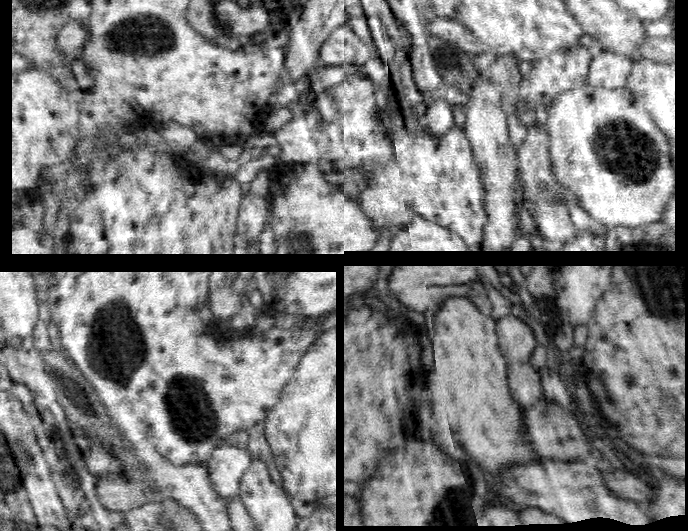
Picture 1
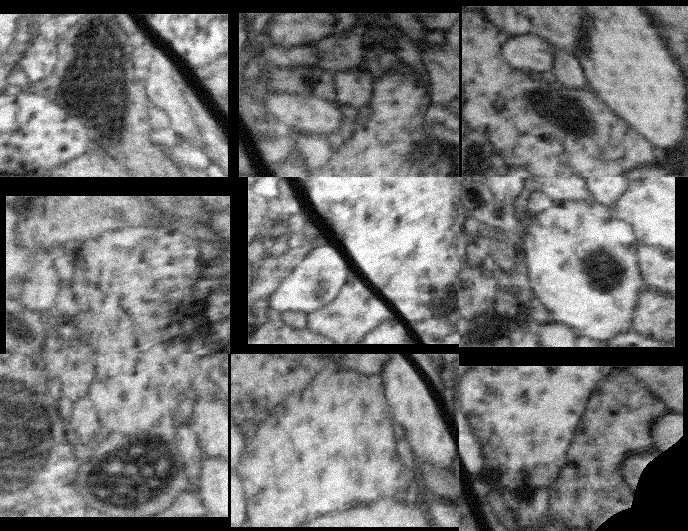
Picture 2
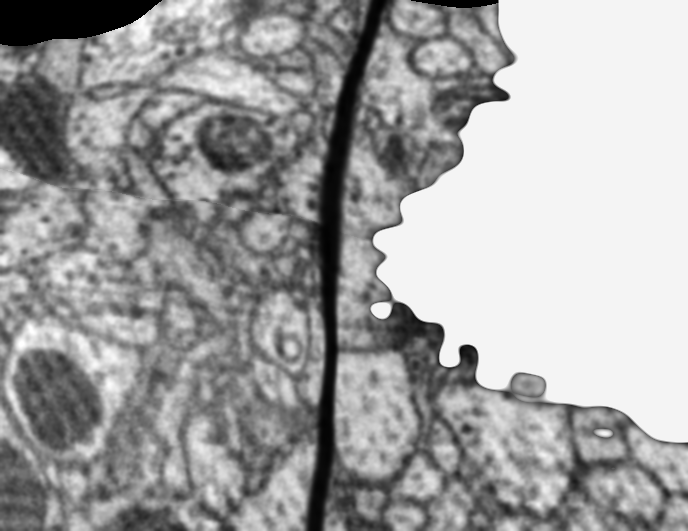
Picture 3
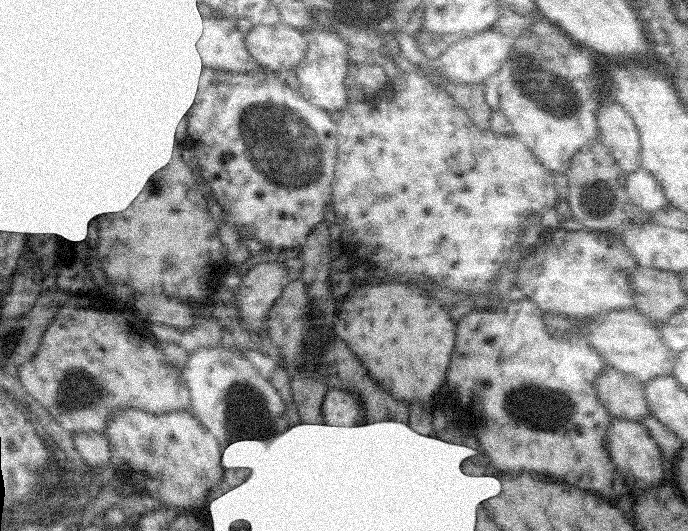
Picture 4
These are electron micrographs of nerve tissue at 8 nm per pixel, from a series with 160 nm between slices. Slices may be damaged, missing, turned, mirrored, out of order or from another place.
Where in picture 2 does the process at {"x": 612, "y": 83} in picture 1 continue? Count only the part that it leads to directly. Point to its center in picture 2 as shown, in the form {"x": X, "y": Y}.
{"x": 608, "y": 184}

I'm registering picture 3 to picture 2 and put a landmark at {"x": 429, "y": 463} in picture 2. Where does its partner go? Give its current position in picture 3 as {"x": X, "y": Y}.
{"x": 379, "y": 507}

